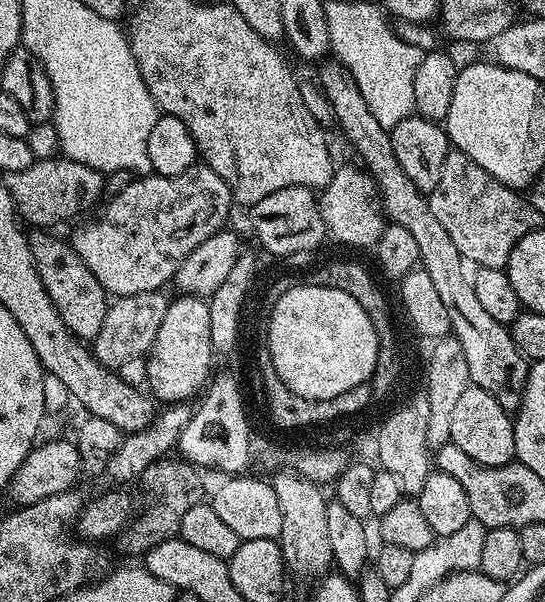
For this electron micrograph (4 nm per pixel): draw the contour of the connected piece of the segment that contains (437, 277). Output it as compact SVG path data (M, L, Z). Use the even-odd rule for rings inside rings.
M333 56L327 57L322 64L318 70L322 94L326 97L343 136L358 153L357 161L374 178L386 218L391 223L402 225L416 240L421 269L432 276L440 301L444 308L448 308L452 337L460 340L460 348L464 348L471 383L484 388L484 392L491 394L506 411L517 411L518 403L522 401L522 389L526 386L528 359L516 348L507 323L493 318L480 304L468 270L466 274L467 267L462 253L456 244L452 244L448 232L440 225L440 220L432 216L429 197L418 190L416 184L408 180L408 176L404 176L404 168L400 168L400 160L396 160L396 152L392 152L390 131L380 128L376 116L372 116L352 72L348 72L346 65Z

